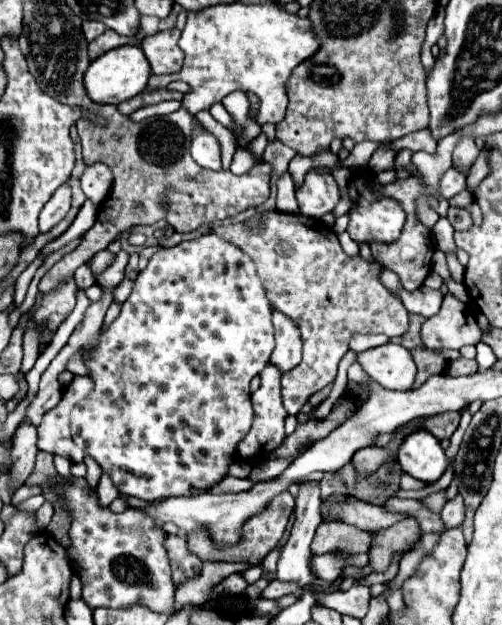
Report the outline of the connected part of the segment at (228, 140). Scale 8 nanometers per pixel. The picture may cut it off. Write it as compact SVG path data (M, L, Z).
M200 111L198 113L202 125L214 134L221 145L221 162L224 170L229 170L233 155L236 151L237 142L233 133L222 125L218 125L214 117L210 117L208 111Z

